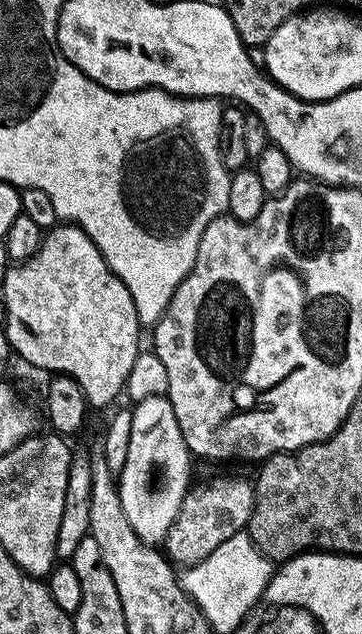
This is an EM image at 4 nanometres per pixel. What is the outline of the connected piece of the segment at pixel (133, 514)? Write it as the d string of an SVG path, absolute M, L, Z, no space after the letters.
M170 396L138 402L133 409L129 455L117 484L125 519L129 519L129 527L133 527L144 544L159 547L166 542L170 528L193 489L191 461L193 454L177 423Z

